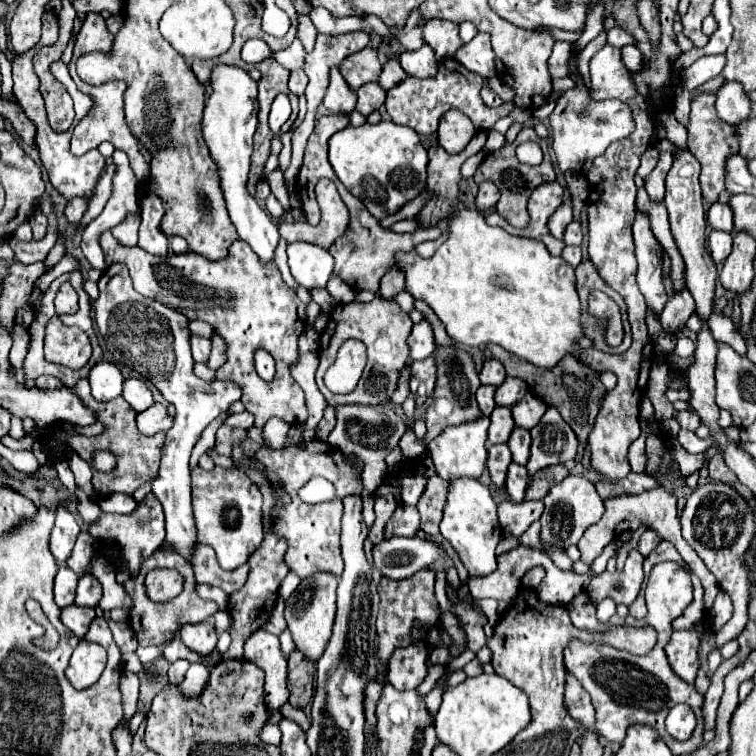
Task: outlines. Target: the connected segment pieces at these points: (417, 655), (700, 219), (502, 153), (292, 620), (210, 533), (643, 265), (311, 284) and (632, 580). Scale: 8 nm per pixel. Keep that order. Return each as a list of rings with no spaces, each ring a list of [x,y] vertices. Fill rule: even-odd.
[[[424,643],[398,647],[388,659],[388,681],[396,691],[416,689],[426,677],[426,657],[430,649]]]
[[[690,151],[676,153],[674,165],[666,177],[666,207],[670,215],[670,229],[672,237],[684,257],[686,273],[688,273],[688,289],[696,301],[696,315],[706,319],[712,313],[712,301],[714,301],[714,289],[716,289],[716,267],[712,257],[704,249],[706,241],[706,221],[704,221],[704,209],[702,209],[702,191],[700,191],[700,163],[694,159]]]
[[[522,129],[520,137],[514,141],[514,143],[506,143],[500,151],[494,151],[494,153],[488,153],[486,159],[482,161],[482,165],[478,167],[478,171],[474,173],[474,181],[476,185],[480,185],[482,181],[492,181],[498,189],[500,189],[500,201],[496,203],[496,211],[512,225],[512,227],[526,227],[528,223],[528,211],[526,211],[526,201],[528,197],[532,195],[532,191],[540,185],[540,183],[552,183],[556,181],[556,175],[554,175],[554,169],[552,169],[552,163],[550,163],[550,155],[548,155],[548,149],[546,149],[546,139],[538,139],[536,133],[534,137],[528,137],[526,133],[532,133],[532,129]],[[522,141],[538,141],[542,151],[544,151],[544,161],[536,167],[530,167],[530,165],[522,165],[518,163],[516,155],[514,155],[514,149],[522,143]]]
[[[320,573],[310,579],[300,581],[298,589],[286,601],[284,615],[286,615],[286,623],[292,633],[296,651],[304,653],[304,657],[310,659],[312,663],[318,661],[318,657],[322,655],[326,647],[326,641],[332,635],[332,623],[334,623],[334,613],[336,613],[336,585],[338,585],[338,579],[334,575]]]
[[[216,465],[212,471],[204,471],[200,467],[194,467],[192,469],[192,509],[194,509],[194,519],[196,519],[198,541],[214,547],[222,569],[232,571],[232,569],[244,565],[246,559],[258,549],[258,545],[262,541],[262,527],[264,527],[262,493],[260,493],[258,485],[252,483],[250,477],[244,471],[240,471],[238,467],[222,469]]]
[[[640,209],[636,211],[632,229],[634,229],[634,243],[636,243],[636,259],[638,259],[638,275],[636,275],[638,287],[646,297],[646,305],[660,315],[668,299],[662,283],[664,247],[654,237],[646,211],[640,211]]]
[[[298,241],[288,245],[288,265],[292,277],[300,285],[306,289],[320,289],[326,287],[332,275],[334,259],[326,249]]]
[[[632,549],[626,557],[624,571],[614,573],[605,571],[591,580],[587,587],[589,596],[595,598],[597,603],[607,597],[612,597],[616,603],[632,605],[644,579],[642,561],[644,557],[636,549]]]

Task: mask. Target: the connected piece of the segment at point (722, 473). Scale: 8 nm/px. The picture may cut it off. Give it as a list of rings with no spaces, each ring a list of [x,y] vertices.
[[[720,451],[708,461],[708,473],[710,473],[710,479],[712,481],[724,481],[724,483],[730,483],[730,485],[736,485],[736,475],[726,467]]]

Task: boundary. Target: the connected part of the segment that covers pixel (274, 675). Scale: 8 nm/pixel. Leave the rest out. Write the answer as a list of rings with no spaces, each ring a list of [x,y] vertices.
[[[262,629],[252,633],[244,643],[244,659],[266,673],[266,707],[270,711],[280,709],[288,701],[289,693],[286,689],[286,657],[278,637]]]

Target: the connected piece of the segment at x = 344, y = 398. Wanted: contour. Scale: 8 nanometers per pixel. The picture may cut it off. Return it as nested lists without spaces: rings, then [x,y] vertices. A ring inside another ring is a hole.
[[[374,297],[370,303],[350,303],[350,305],[336,305],[334,311],[330,313],[330,321],[326,325],[326,329],[320,335],[320,367],[316,371],[316,383],[320,393],[326,397],[328,405],[340,405],[340,403],[366,403],[366,405],[380,405],[390,401],[390,397],[394,395],[396,387],[398,387],[398,379],[402,375],[402,371],[408,365],[408,345],[406,339],[410,335],[412,329],[412,321],[408,317],[408,313],[404,313],[394,301],[386,301],[380,297]],[[356,337],[360,341],[364,341],[366,349],[368,349],[368,365],[362,373],[362,379],[358,383],[358,387],[348,393],[348,395],[334,395],[326,389],[322,377],[326,373],[326,369],[332,365],[332,361],[336,359],[336,351],[340,347],[340,343],[344,343],[346,339]]]

